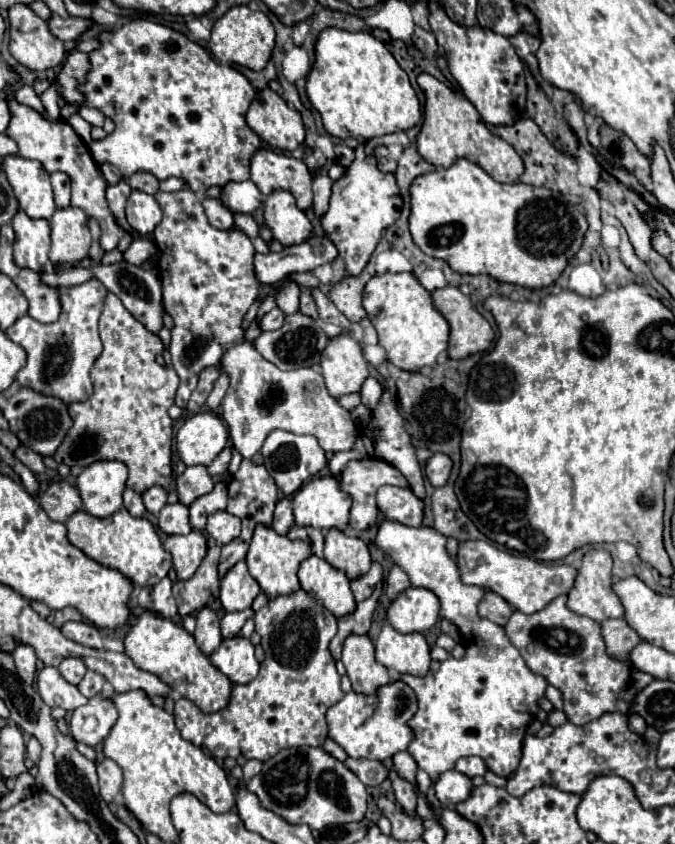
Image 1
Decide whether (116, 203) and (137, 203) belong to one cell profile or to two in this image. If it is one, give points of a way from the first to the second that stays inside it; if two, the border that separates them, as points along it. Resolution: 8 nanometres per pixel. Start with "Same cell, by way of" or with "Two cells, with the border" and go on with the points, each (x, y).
Two cells, with the border (132, 190), (126, 202), (125, 215), (131, 229), (134, 229), (135, 235)

